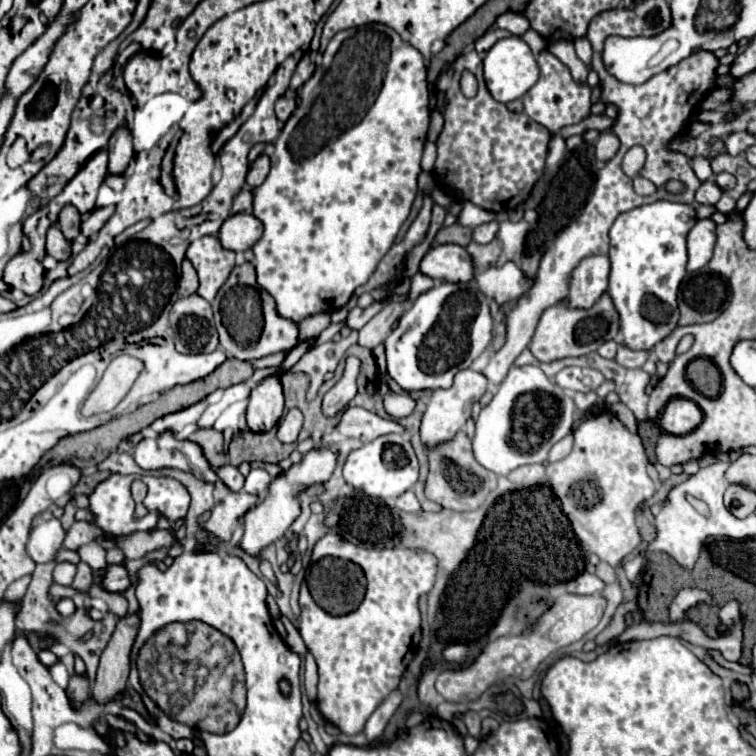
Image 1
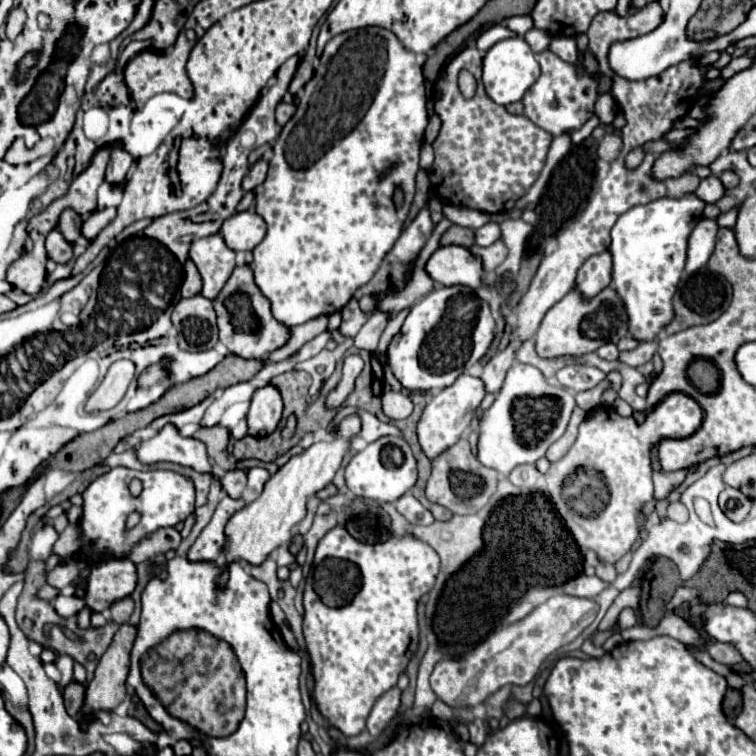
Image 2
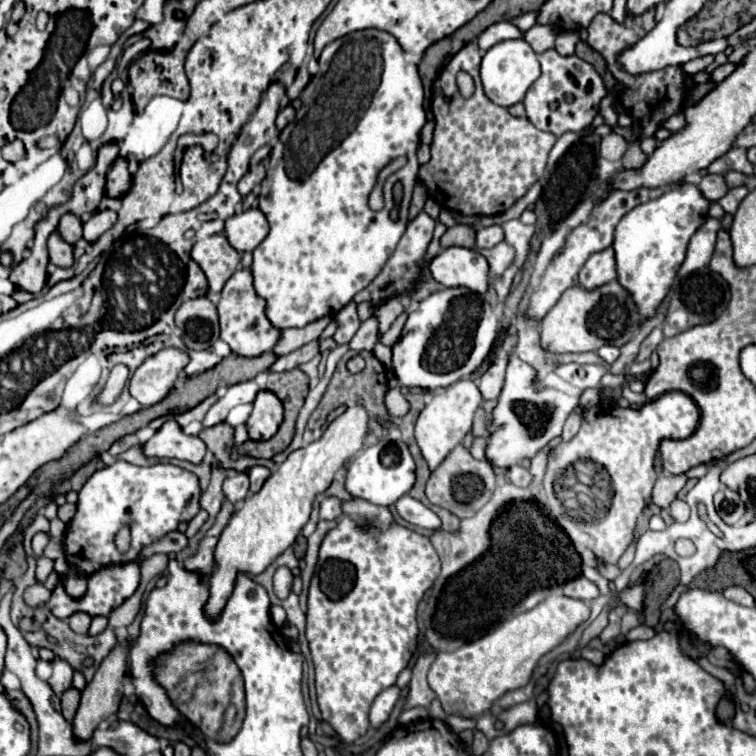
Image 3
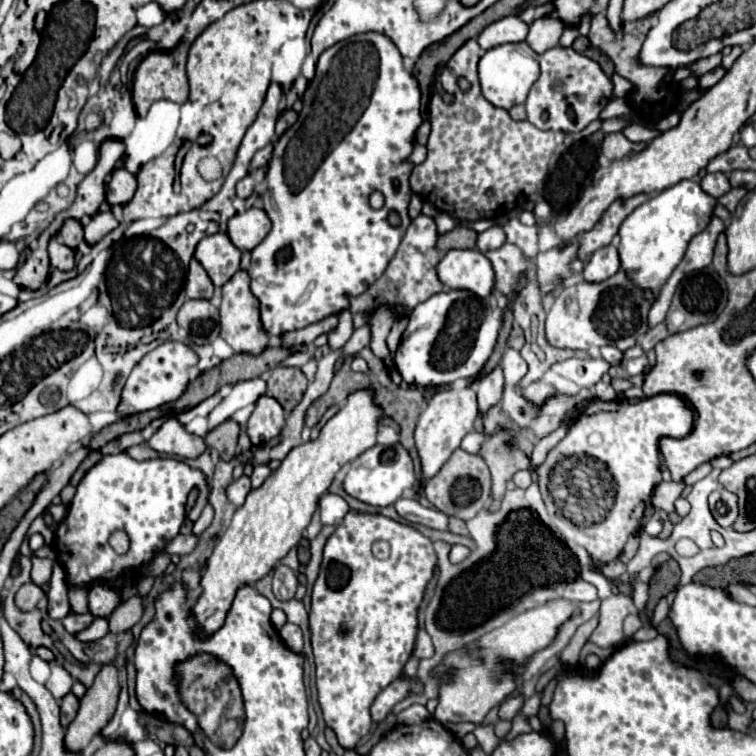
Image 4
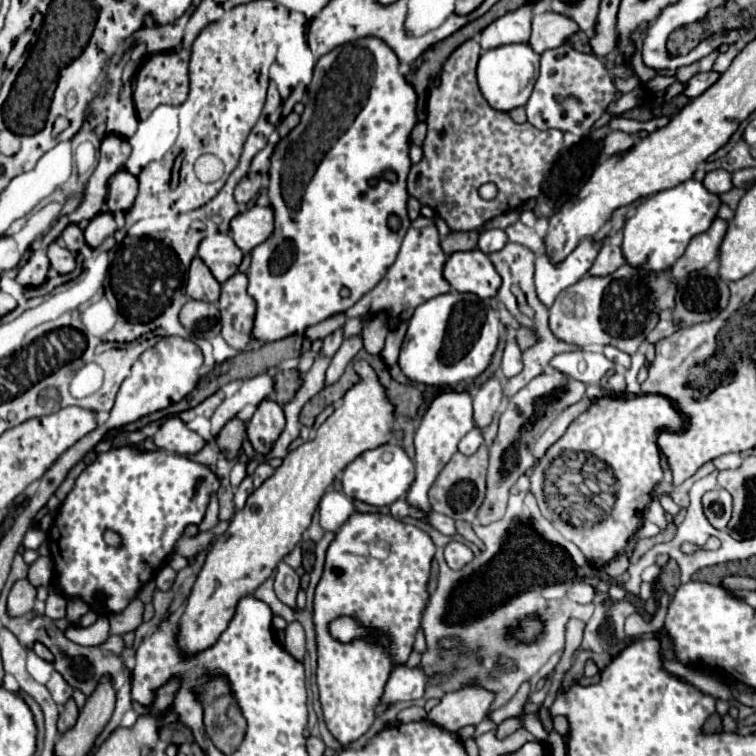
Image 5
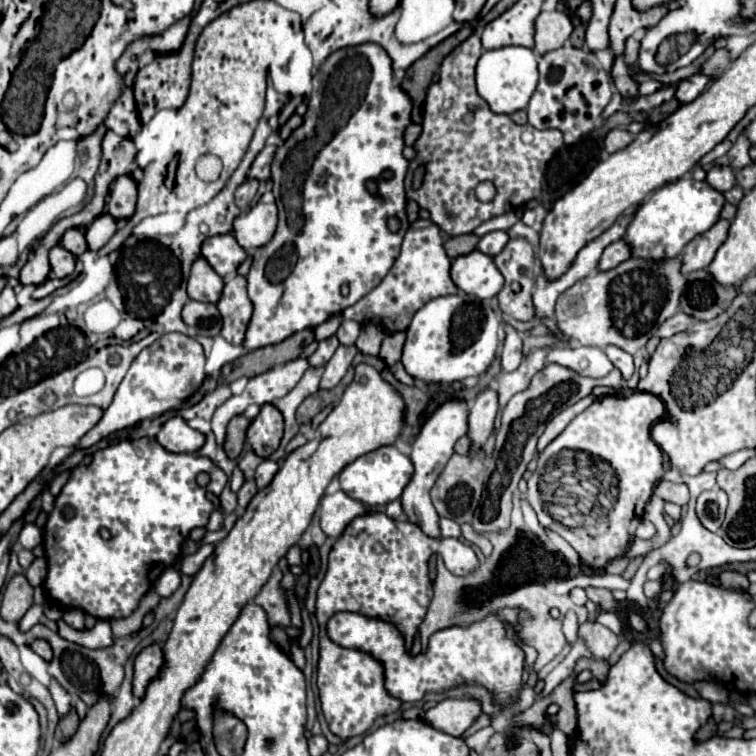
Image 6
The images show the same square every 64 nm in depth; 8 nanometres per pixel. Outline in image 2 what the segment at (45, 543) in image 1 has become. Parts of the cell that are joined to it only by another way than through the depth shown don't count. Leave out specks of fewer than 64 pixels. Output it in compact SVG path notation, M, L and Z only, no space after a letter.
M50 524L36 528L32 542L30 542L30 558L32 560L46 560L52 554L52 546L56 540L58 540L58 534Z

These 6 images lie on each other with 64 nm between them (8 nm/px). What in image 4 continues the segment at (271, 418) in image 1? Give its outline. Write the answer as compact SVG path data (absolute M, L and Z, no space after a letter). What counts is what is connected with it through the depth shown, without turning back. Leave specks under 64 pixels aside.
M262 396L256 402L256 410L252 412L246 424L246 433L254 446L262 446L276 438L284 428L284 410L282 406L270 398Z

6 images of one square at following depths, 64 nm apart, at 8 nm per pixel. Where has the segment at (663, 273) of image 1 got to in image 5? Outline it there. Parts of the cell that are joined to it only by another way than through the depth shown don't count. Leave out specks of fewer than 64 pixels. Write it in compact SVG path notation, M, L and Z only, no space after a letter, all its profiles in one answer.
M690 178L684 184L678 184L668 190L660 190L648 196L638 208L632 218L626 220L622 234L622 250L628 264L646 264L646 270L658 272L670 268L686 250L688 242L710 228L716 212L720 208L720 196L708 192L702 182Z

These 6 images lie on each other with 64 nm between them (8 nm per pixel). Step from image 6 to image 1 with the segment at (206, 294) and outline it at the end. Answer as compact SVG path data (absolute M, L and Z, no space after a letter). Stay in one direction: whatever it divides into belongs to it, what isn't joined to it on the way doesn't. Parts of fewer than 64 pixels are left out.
M190 260L182 262L182 278L180 278L180 296L190 296L198 290L198 276Z

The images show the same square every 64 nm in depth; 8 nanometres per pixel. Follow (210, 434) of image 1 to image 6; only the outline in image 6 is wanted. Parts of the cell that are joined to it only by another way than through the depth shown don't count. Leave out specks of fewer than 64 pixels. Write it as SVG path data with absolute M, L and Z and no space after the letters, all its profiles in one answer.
M234 416L228 424L228 444L224 444L224 450L228 458L238 458L242 452L242 446L246 442L246 430L250 426L250 420L246 416Z

